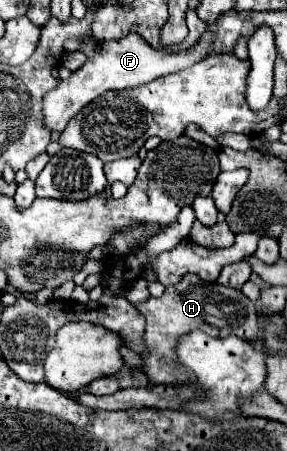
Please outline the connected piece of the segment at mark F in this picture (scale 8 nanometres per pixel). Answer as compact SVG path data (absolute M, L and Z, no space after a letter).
M205 31L195 47L191 47L187 51L177 51L177 53L169 51L169 49L155 49L137 33L129 33L127 37L117 39L117 41L101 43L95 49L95 55L91 59L87 59L87 63L81 69L73 71L69 79L59 81L59 85L45 95L45 99L43 99L45 125L51 131L63 131L67 127L69 119L73 119L87 103L91 103L105 91L131 89L131 87L155 81L159 77L177 73L181 69L187 69L187 67L199 63L201 59L205 59L209 55L211 39L213 39L213 33Z

